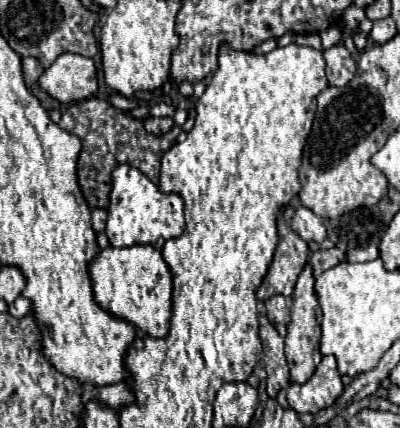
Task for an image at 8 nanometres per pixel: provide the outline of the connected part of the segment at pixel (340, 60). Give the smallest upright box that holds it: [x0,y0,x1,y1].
[324,43,356,87]

